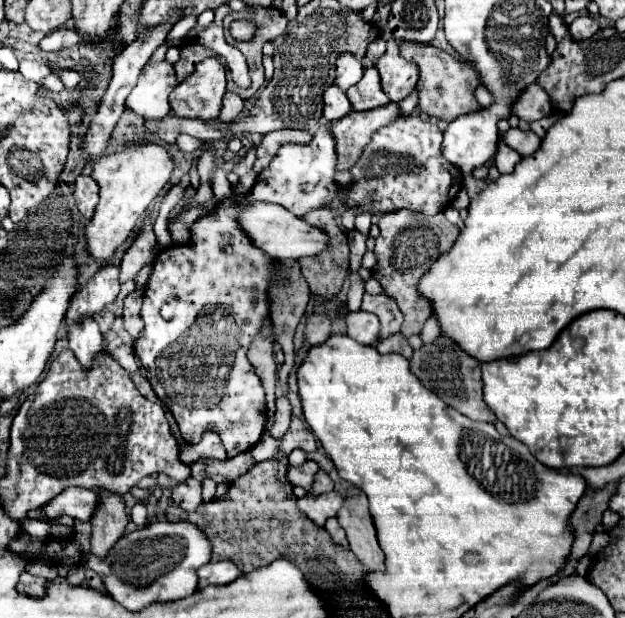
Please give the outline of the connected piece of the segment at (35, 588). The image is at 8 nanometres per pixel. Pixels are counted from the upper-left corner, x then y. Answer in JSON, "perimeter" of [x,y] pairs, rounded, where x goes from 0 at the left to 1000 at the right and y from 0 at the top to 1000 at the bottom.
{"perimeter":[[[35,927],[32,940],[29,940],[29,956],[48,966],[67,966],[70,963],[70,950],[74,950],[74,937],[70,934],[54,934],[48,927]]]}

